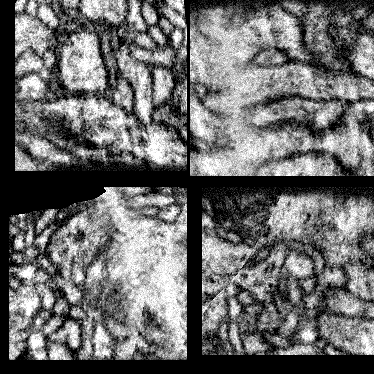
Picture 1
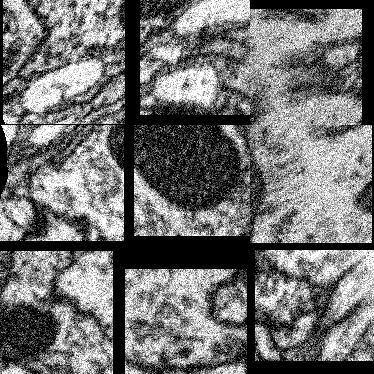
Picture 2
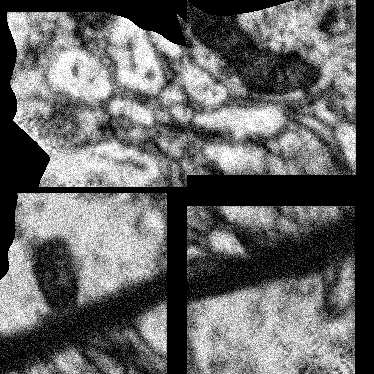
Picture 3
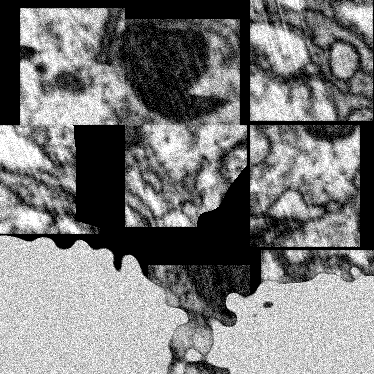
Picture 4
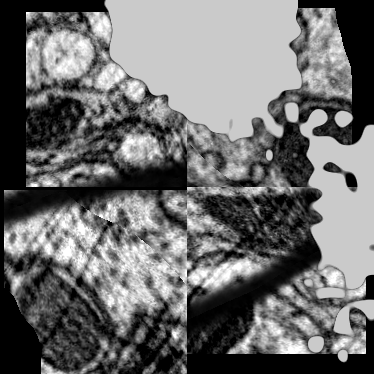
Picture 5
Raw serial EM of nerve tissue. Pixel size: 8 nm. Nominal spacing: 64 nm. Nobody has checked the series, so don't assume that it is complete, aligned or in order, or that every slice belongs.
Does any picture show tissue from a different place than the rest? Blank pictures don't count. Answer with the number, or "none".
1

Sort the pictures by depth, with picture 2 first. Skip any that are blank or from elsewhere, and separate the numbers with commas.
2, 3, 4, 5

